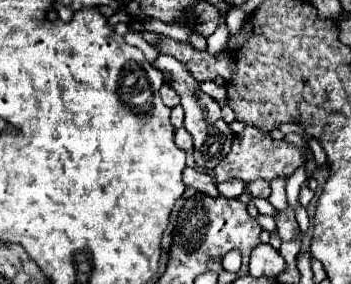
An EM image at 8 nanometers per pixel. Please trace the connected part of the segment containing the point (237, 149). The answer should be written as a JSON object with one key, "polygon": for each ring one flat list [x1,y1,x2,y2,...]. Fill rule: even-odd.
{"polygon":[[248,126,248,128,244,128,244,132,234,136,228,156,214,170,214,180,216,180,216,184,228,182,232,178,238,178,242,182,250,182,256,178,272,182,274,178,280,178,280,176,290,178,294,174,294,170,298,170,304,162,306,162,306,154,302,148,288,144,286,140,274,140,270,134,262,134,262,132,258,132,258,128]]}

